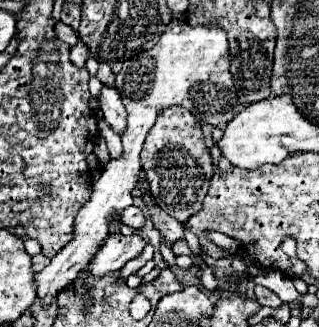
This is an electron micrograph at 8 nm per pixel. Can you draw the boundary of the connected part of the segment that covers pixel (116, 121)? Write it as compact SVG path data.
M103 87L103 91L101 91L101 111L103 111L103 119L107 121L107 125L113 131L117 131L117 135L123 135L125 125L127 125L127 113L125 113L125 107L121 103L117 89Z

